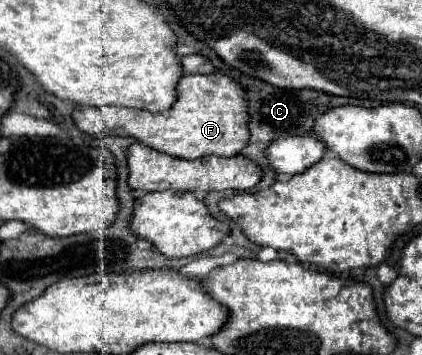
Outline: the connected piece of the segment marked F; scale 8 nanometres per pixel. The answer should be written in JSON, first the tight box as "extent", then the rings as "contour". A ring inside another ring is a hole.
{"extent":[73,73,249,159],"contour":[[[223,73],[183,75],[177,85],[177,101],[165,113],[149,113],[125,107],[81,107],[73,113],[77,127],[89,135],[129,135],[181,159],[205,155],[233,157],[249,143],[249,103],[241,83]]]}

